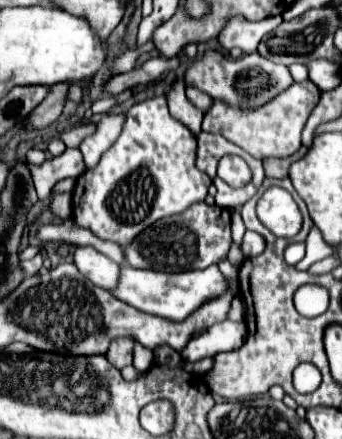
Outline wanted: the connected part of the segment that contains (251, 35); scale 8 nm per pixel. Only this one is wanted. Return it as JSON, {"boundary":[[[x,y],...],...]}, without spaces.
{"boundary":[[[241,16],[231,18],[225,22],[225,28],[219,32],[219,44],[225,50],[231,50],[237,46],[237,48],[243,48],[243,52],[251,52],[257,48],[257,44],[265,34],[269,34],[275,26],[281,24],[281,20],[283,20],[281,16],[271,16],[261,22],[249,22]]]}

